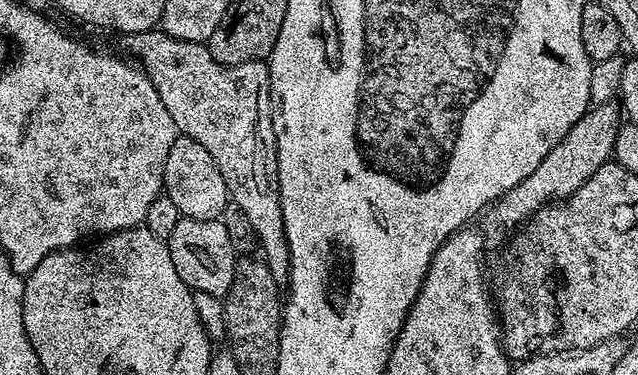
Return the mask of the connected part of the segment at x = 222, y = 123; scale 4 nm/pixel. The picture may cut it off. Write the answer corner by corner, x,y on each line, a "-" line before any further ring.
155,27
125,34
125,52
156,87
160,103
172,115
181,136
196,139
220,167
229,200
246,216
262,244
261,256
282,283
290,276
290,251
280,207
278,148
274,134
274,108
270,102
270,67
266,61
225,65
212,59
201,41
185,41

